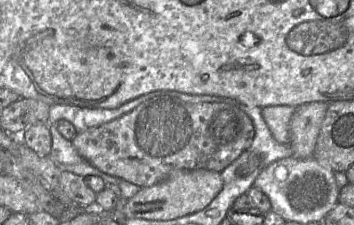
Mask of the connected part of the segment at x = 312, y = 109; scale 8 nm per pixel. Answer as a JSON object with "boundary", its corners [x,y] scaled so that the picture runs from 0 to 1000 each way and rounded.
{"boundary":[[[887,449],[836,476],[819,533],[816,644],[828,698],[839,707],[884,698],[929,462],[912,449]]]}

